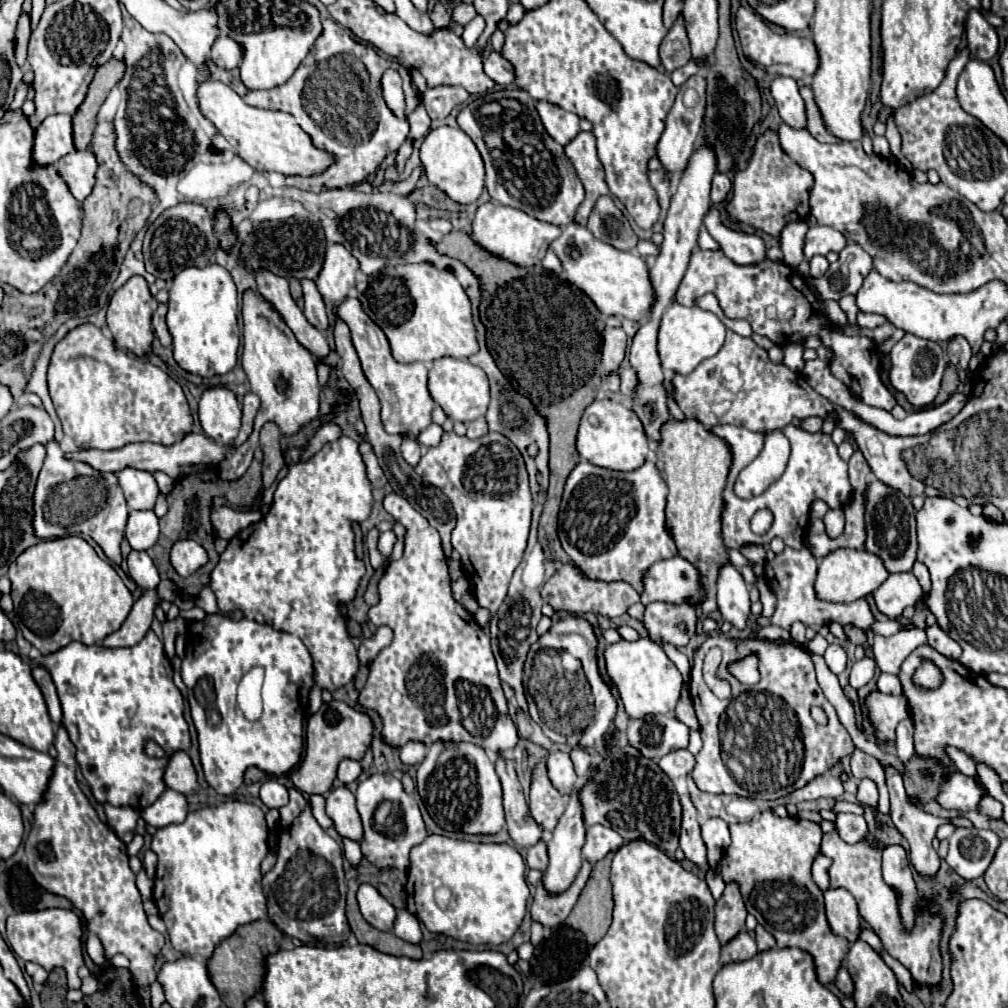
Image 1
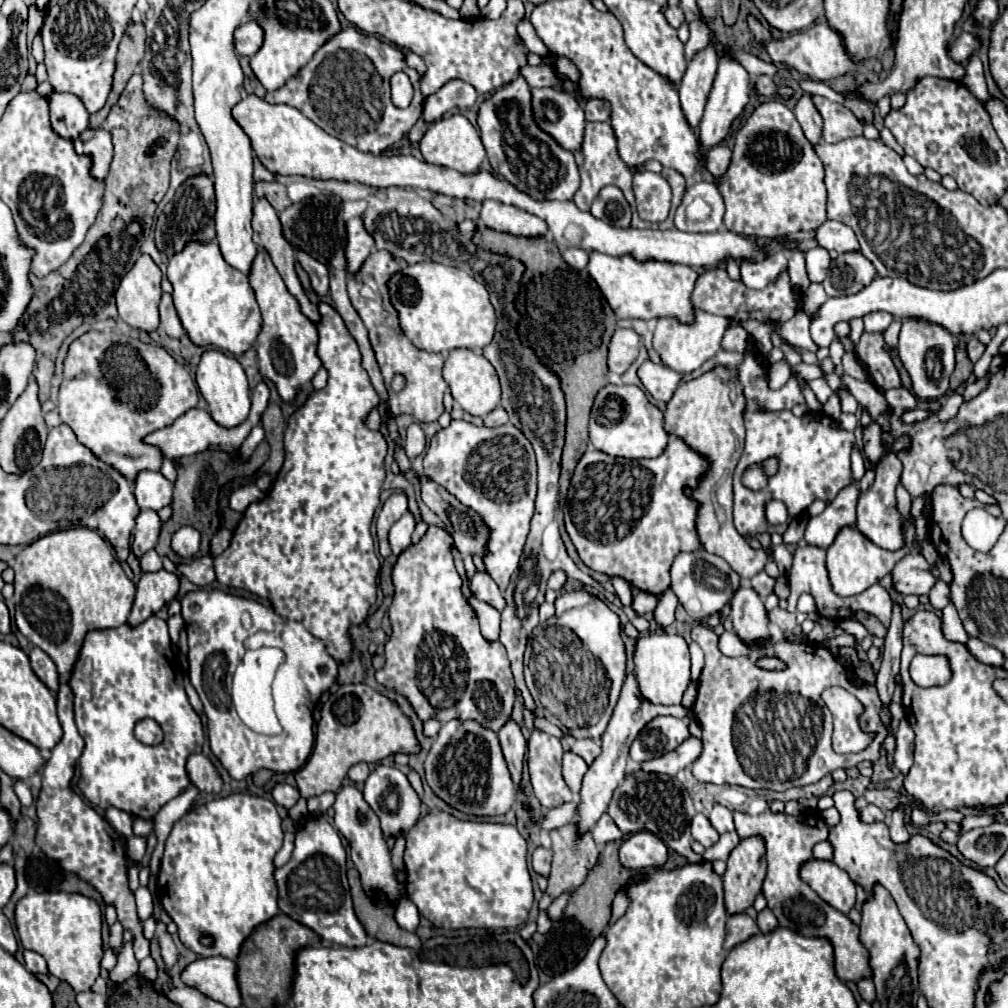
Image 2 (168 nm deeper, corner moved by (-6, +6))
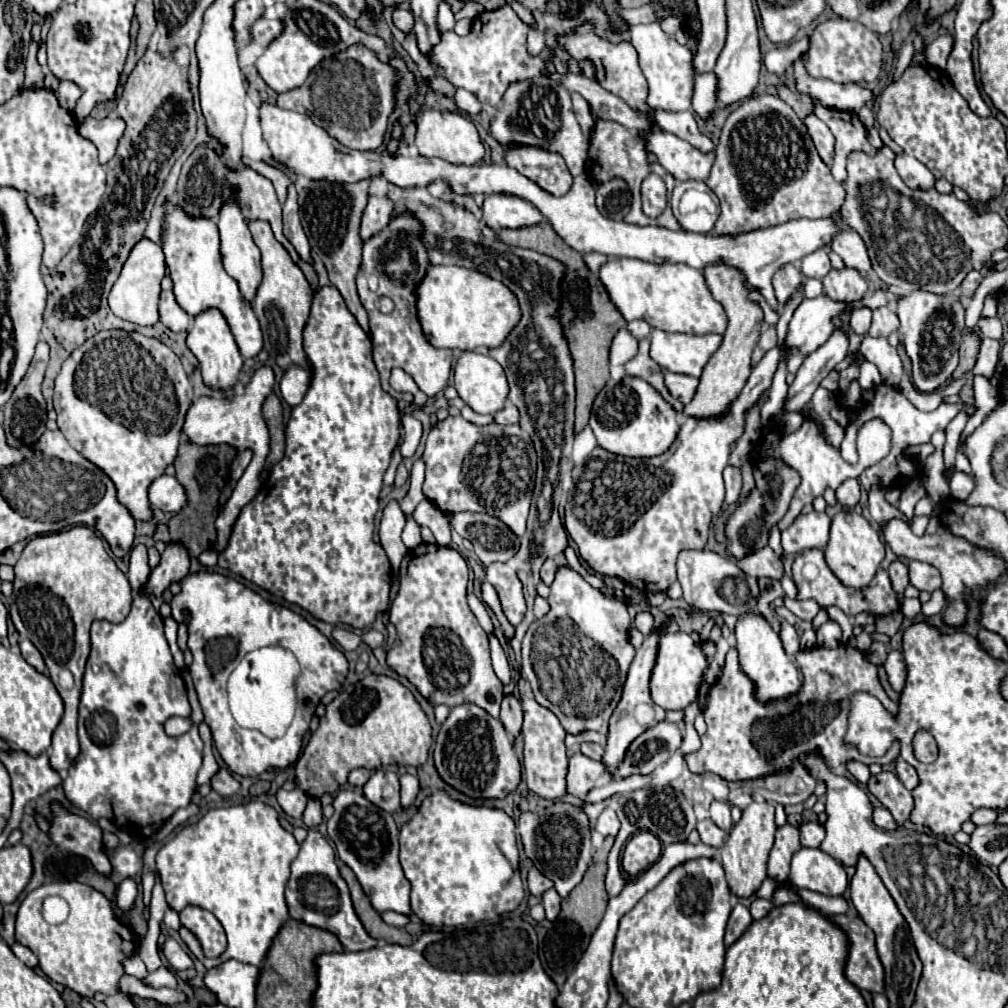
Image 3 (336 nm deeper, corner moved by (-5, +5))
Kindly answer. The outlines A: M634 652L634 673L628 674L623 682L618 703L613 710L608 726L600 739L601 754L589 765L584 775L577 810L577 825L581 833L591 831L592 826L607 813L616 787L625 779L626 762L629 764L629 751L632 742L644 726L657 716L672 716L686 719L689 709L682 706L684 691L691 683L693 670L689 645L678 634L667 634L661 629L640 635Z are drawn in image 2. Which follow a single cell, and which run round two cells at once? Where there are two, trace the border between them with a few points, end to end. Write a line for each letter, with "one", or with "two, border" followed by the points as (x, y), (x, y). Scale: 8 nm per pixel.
A: two, border (634, 673), (639, 691), (649, 701), (664, 705), (680, 704)

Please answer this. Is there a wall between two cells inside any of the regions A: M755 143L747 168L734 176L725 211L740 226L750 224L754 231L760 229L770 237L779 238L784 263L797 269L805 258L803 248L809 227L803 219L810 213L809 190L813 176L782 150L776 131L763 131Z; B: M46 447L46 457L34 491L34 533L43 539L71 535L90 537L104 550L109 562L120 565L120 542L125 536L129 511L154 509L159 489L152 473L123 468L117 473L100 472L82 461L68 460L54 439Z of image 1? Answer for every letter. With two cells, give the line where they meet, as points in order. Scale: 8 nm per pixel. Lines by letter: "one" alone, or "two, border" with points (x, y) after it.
A: two, border (802, 220), (790, 221), (781, 230), (779, 237)
B: two, border (117, 473), (117, 482), (129, 510)

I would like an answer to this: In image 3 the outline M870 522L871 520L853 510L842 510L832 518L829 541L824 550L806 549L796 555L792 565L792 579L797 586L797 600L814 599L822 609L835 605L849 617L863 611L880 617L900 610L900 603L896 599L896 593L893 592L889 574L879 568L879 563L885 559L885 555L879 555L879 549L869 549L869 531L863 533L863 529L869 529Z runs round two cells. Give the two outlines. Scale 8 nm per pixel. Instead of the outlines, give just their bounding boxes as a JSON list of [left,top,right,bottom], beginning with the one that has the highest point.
[[824,510,885,589],[792,549,900,617]]

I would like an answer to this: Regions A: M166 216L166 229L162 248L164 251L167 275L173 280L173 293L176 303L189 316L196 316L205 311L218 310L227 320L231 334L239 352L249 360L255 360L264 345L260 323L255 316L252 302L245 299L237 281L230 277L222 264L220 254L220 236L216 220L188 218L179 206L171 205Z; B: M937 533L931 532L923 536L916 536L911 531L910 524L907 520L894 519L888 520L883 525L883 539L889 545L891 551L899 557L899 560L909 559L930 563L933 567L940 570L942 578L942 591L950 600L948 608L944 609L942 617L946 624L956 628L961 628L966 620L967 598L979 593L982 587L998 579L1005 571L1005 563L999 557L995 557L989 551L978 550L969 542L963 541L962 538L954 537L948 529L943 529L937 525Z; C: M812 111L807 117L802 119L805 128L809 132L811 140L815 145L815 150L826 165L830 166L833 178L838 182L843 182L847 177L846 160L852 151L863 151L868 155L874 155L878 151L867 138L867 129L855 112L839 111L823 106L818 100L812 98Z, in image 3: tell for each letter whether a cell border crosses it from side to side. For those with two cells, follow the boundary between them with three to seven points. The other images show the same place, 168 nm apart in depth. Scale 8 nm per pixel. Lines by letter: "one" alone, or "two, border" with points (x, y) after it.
A: one
B: one
C: two, border (813, 114), (816, 114), (824, 122), (834, 139), (833, 156), (830, 165)

